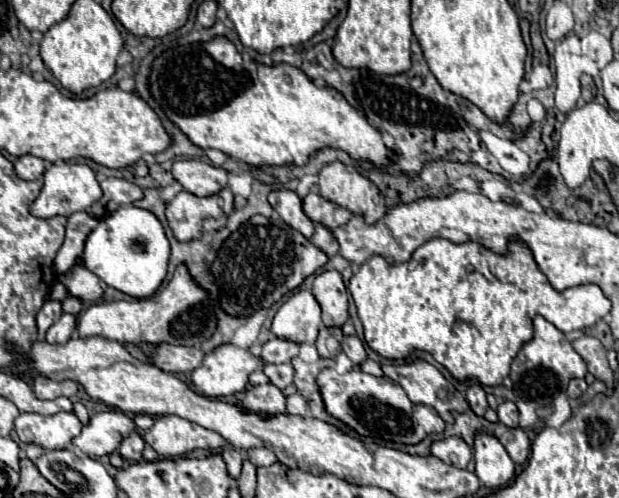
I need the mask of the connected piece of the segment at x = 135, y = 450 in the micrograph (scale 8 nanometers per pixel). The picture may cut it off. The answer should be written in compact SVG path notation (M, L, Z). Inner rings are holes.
M133 433L133 435L129 435L123 443L121 443L121 447L119 447L119 455L125 459L125 461L141 461L143 459L143 439L137 435L137 433Z

